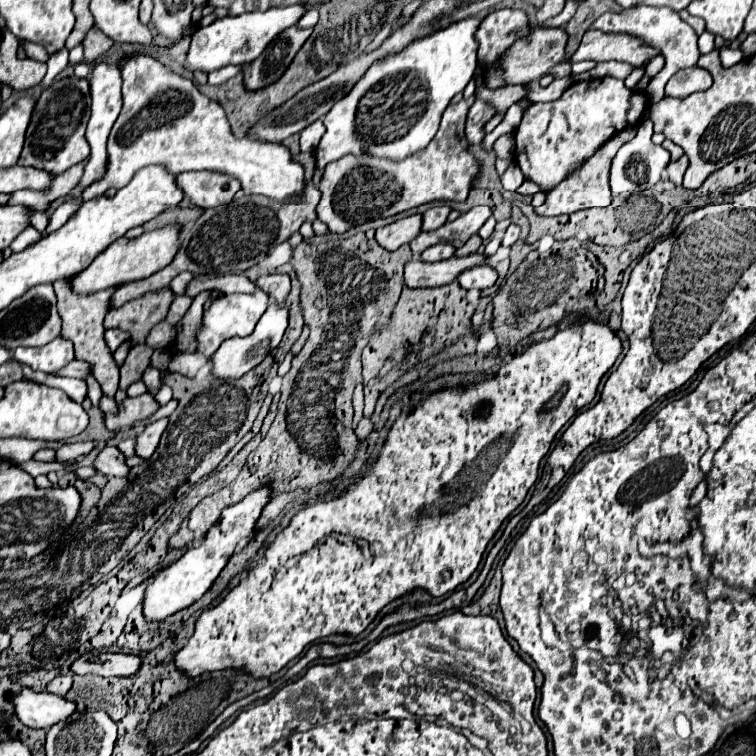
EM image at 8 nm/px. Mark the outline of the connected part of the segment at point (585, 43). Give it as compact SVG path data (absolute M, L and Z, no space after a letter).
M588 30L578 46L578 52L572 56L570 62L580 60L594 60L594 62L628 62L634 68L647 65L660 50L644 44L640 38L632 34L604 34L596 30Z

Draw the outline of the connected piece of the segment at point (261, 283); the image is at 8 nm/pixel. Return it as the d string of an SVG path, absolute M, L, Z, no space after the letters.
M268 274L268 276L260 276L254 282L260 290L264 290L268 296L274 296L280 304L284 302L284 298L290 292L290 278L286 274Z

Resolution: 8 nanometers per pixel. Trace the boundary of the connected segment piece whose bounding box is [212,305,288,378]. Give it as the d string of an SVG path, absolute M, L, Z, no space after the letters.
M269 305L260 322L256 324L256 330L248 338L228 338L212 356L212 374L218 378L240 378L252 368L256 368L282 340L288 326L288 308L286 306Z

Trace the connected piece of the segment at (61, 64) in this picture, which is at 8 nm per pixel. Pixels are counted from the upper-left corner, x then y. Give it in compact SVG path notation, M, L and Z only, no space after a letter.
M63 48L49 56L48 61L46 62L48 67L47 72L41 82L42 86L50 86L54 82L55 77L67 66L69 62L68 53L69 51L66 48Z

